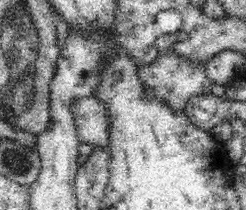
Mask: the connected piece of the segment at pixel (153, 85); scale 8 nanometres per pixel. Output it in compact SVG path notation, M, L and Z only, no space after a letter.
M174 53L158 56L152 65L145 65L139 71L139 79L143 80L144 97L146 99L165 101L165 104L172 109L173 113L184 111L185 103L187 103L189 97L209 93L211 86L214 84L207 76L206 64L194 63L194 61L174 55Z

